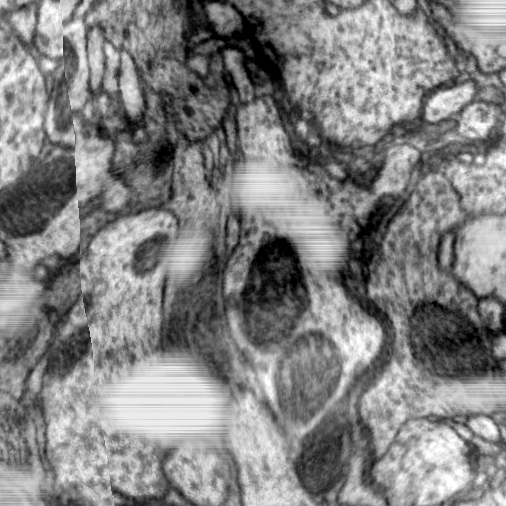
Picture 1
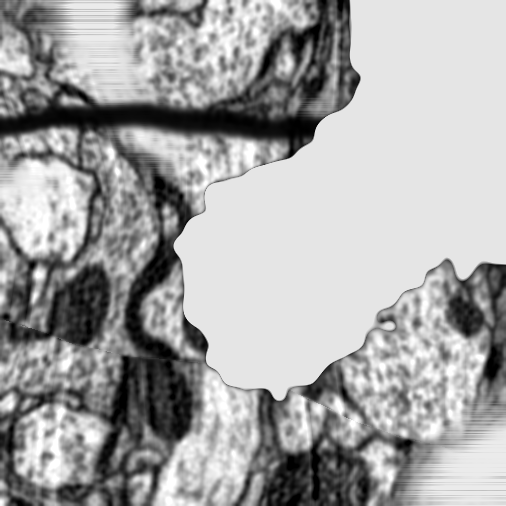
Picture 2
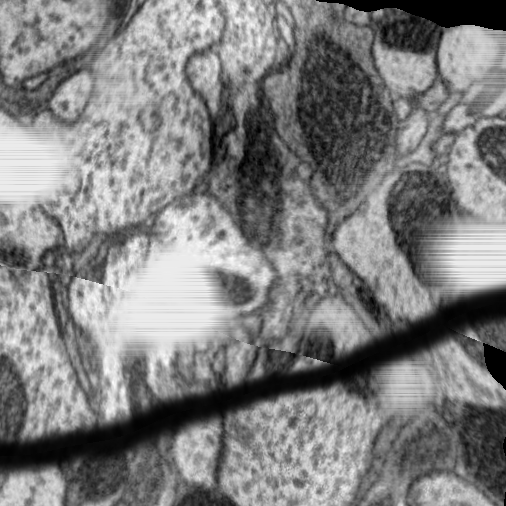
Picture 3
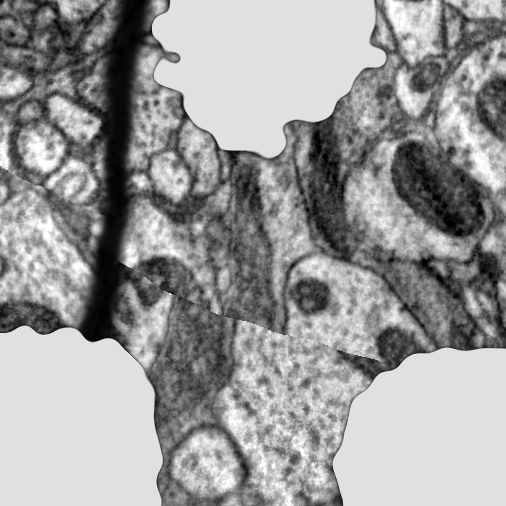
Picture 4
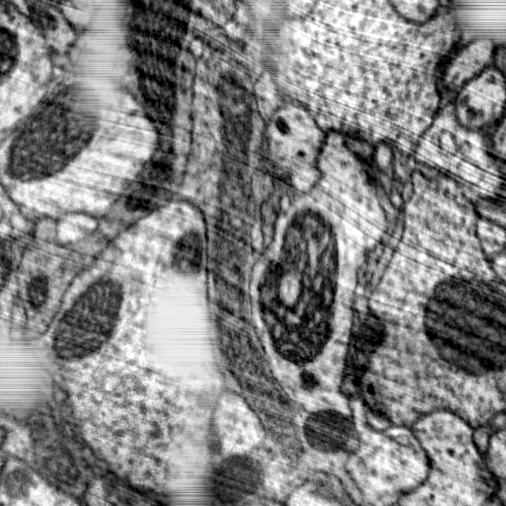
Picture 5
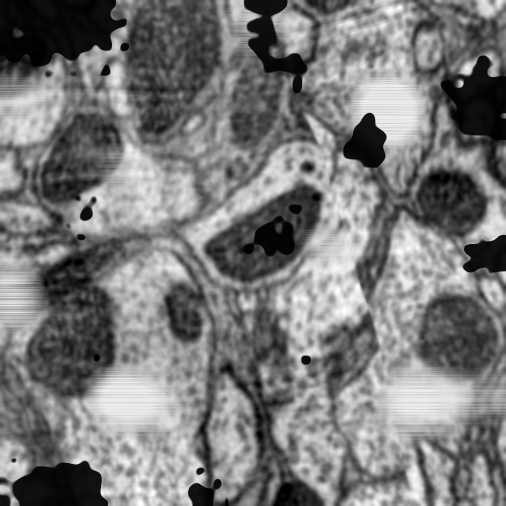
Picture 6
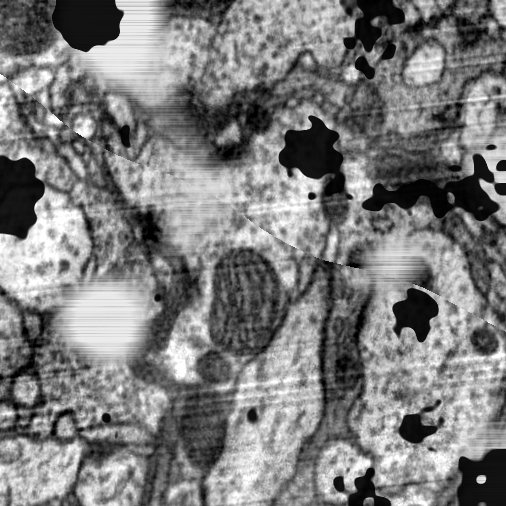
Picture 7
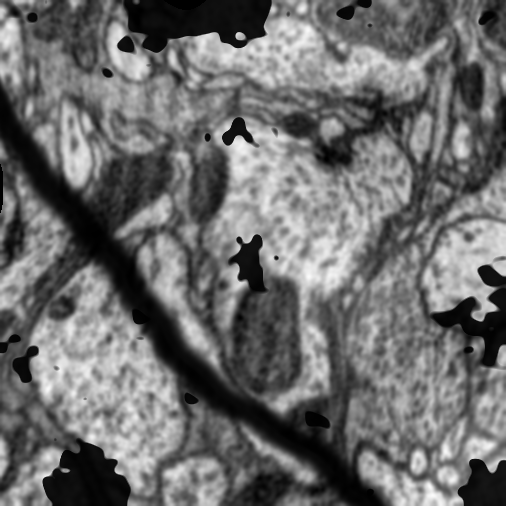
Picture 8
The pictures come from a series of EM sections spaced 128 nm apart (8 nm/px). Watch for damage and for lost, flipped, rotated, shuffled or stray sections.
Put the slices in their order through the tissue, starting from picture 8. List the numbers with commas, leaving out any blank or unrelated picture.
8, 7, 2, 1, 4, 5, 3, 6

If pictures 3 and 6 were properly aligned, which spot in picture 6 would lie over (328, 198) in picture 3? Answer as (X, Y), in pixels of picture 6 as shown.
(172, 145)

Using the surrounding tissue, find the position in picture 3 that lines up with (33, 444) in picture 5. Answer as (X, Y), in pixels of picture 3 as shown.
(404, 505)

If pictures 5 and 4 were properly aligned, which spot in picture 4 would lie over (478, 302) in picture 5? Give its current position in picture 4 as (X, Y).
(5, 326)

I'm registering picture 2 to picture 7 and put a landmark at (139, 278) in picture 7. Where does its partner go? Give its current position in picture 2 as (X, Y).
(150, 227)

